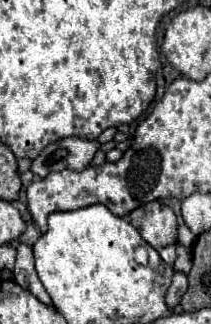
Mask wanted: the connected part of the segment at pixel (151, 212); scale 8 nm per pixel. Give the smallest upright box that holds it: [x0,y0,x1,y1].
[129,200,177,250]

